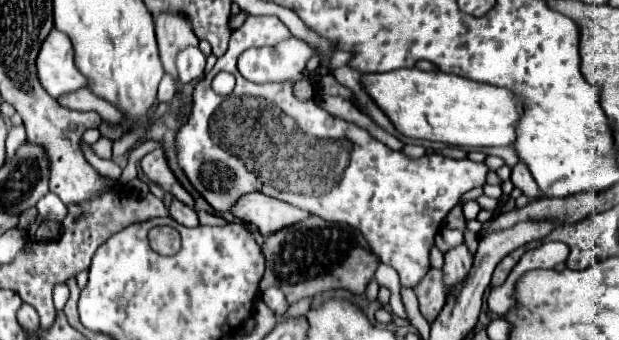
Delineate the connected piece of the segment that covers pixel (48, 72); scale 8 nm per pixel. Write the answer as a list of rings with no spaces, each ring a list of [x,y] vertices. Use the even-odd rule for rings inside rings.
[[[56,28],[42,44],[38,54],[38,78],[52,98],[88,88],[88,80],[74,66],[74,48],[70,38]]]

